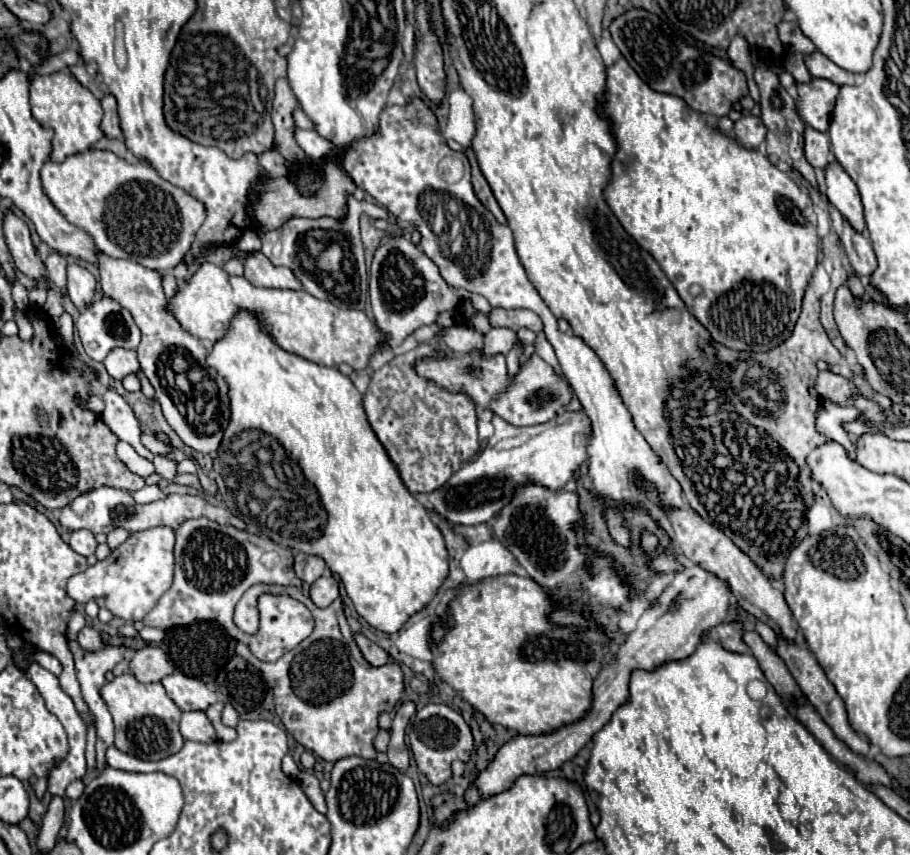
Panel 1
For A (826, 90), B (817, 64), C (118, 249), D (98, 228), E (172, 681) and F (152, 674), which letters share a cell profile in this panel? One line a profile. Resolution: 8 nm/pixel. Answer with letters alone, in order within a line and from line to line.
A
B
C D
E
F

